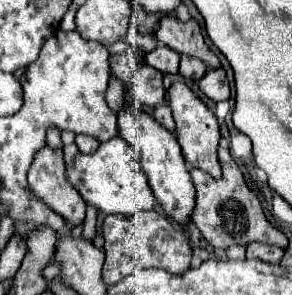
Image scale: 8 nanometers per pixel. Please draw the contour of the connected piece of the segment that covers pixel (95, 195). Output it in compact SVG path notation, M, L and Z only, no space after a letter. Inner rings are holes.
M119 135L101 143L95 153L77 153L73 165L65 167L67 181L81 193L81 197L103 213L135 215L141 211L151 211L155 207L153 191L141 169L141 153L131 149L131 145Z

